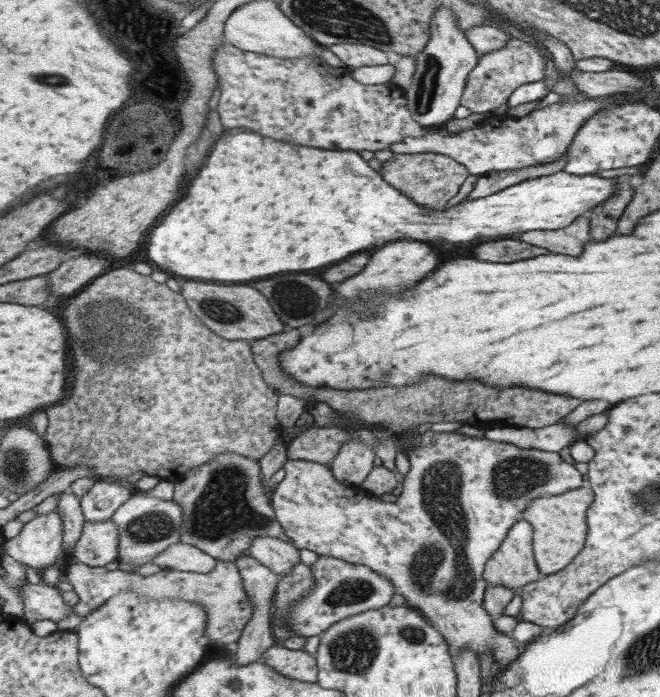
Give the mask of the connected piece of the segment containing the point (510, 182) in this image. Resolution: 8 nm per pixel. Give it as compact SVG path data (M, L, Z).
M566 151L561 160L557 162L549 162L549 164L531 166L528 169L509 170L507 173L489 173L484 177L478 178L473 190L465 197L462 202L469 200L477 200L477 198L485 198L497 192L501 192L506 188L515 186L521 182L531 179L541 178L557 174L565 170L565 165L569 161L569 152Z

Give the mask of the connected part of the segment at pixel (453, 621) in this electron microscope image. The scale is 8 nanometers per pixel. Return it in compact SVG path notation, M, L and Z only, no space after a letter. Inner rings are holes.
M433 430L425 432L425 435L415 435L415 431L407 431L398 435L399 439L407 446L407 457L411 462L411 471L405 475L405 481L402 484L402 492L397 496L397 501L386 503L379 498L371 498L363 486L349 487L345 483L341 483L336 479L336 475L330 469L330 465L320 464L317 462L305 461L304 459L289 460L285 465L286 477L274 487L271 492L271 501L277 518L280 519L281 526L285 528L285 534L295 542L298 548L307 548L317 555L327 555L335 558L345 559L353 564L363 564L371 567L374 571L384 574L385 577L393 581L396 586L396 593L400 594L406 600L406 605L419 610L433 625L437 627L448 639L449 650L452 651L453 658L457 657L463 649L473 649L477 656L481 654L490 654L494 660L494 667L497 672L507 669L509 663L513 663L519 655L521 655L522 645L513 640L509 633L501 634L496 626L496 618L489 614L484 606L484 597L488 587L488 580L485 580L484 572L489 560L492 560L493 554L504 544L504 540L508 537L508 532L513 528L516 522L524 518L524 510L532 504L532 500L547 495L565 494L575 489L581 488L581 472L577 470L575 464L569 464L561 458L559 452L551 452L546 450L529 447L527 449L520 447L507 441L496 441L487 436L476 438L466 436L459 433L433 432Z

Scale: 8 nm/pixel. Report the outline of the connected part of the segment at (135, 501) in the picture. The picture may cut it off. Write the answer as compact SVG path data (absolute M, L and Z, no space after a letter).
M147 491L135 494L125 504L122 504L112 516L112 521L117 523L120 534L120 558L118 561L135 564L151 563L161 552L165 552L170 546L181 543L181 528L185 520L181 503L173 498L163 500L155 496L147 496Z

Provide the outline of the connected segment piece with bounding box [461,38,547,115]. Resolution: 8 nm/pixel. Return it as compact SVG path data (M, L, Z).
M511 38L507 46L483 54L472 73L469 74L461 104L475 114L490 114L508 103L511 94L524 84L543 81L547 74L547 55L531 41Z

